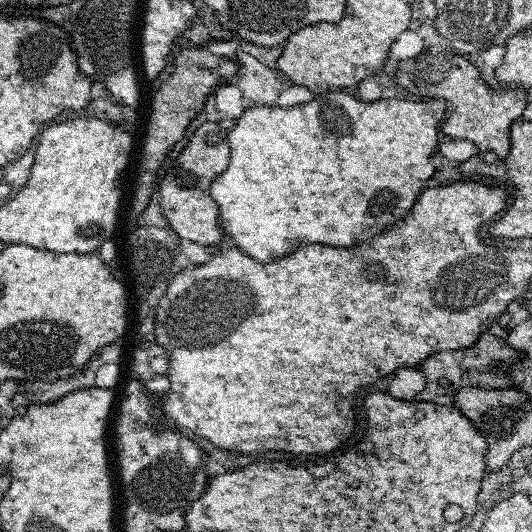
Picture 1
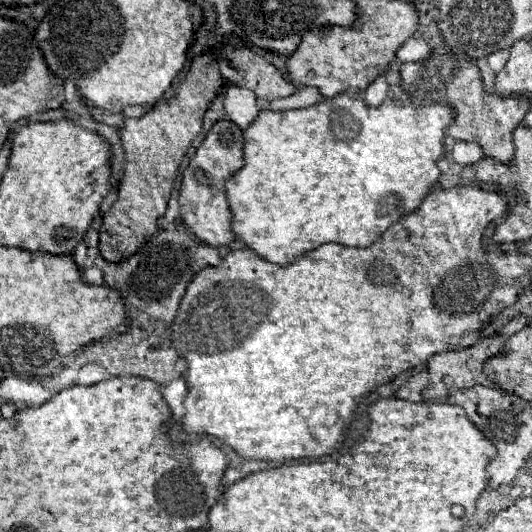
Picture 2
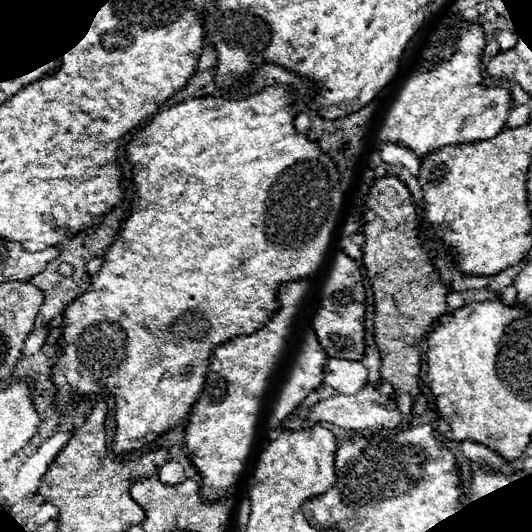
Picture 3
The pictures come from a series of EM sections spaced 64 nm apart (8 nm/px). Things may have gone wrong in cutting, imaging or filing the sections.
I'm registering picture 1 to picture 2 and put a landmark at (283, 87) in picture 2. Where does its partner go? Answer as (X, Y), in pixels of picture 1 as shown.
(270, 86)

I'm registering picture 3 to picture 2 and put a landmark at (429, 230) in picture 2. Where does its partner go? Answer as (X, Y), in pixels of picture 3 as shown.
(164, 390)

